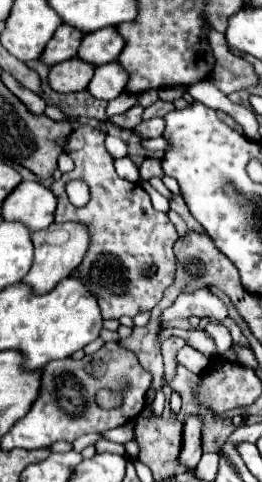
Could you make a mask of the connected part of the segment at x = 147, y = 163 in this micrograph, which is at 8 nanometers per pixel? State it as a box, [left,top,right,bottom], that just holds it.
[139,156,165,182]

